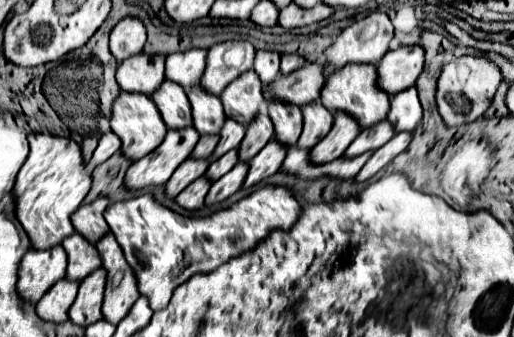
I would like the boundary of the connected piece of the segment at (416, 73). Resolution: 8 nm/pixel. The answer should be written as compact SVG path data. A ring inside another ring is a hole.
M402 45L394 51L388 51L378 63L378 85L396 95L412 85L416 85L416 77L420 77L426 65L426 51L420 45Z

